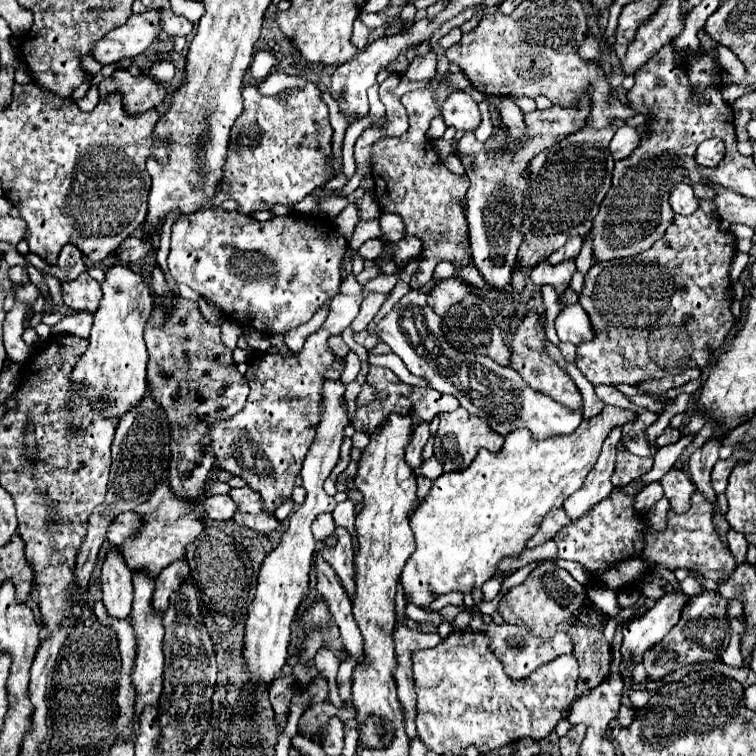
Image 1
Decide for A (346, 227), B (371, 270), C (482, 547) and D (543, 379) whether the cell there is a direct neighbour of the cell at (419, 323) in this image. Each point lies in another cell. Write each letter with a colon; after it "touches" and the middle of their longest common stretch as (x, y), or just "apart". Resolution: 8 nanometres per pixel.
A: apart
B: apart
C: touches (542, 439)
D: touches (542, 393)

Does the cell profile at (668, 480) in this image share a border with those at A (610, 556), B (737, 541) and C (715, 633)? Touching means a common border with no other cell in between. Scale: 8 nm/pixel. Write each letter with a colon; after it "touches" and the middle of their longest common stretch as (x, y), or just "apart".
A: touches (688, 506)
B: apart
C: apart

